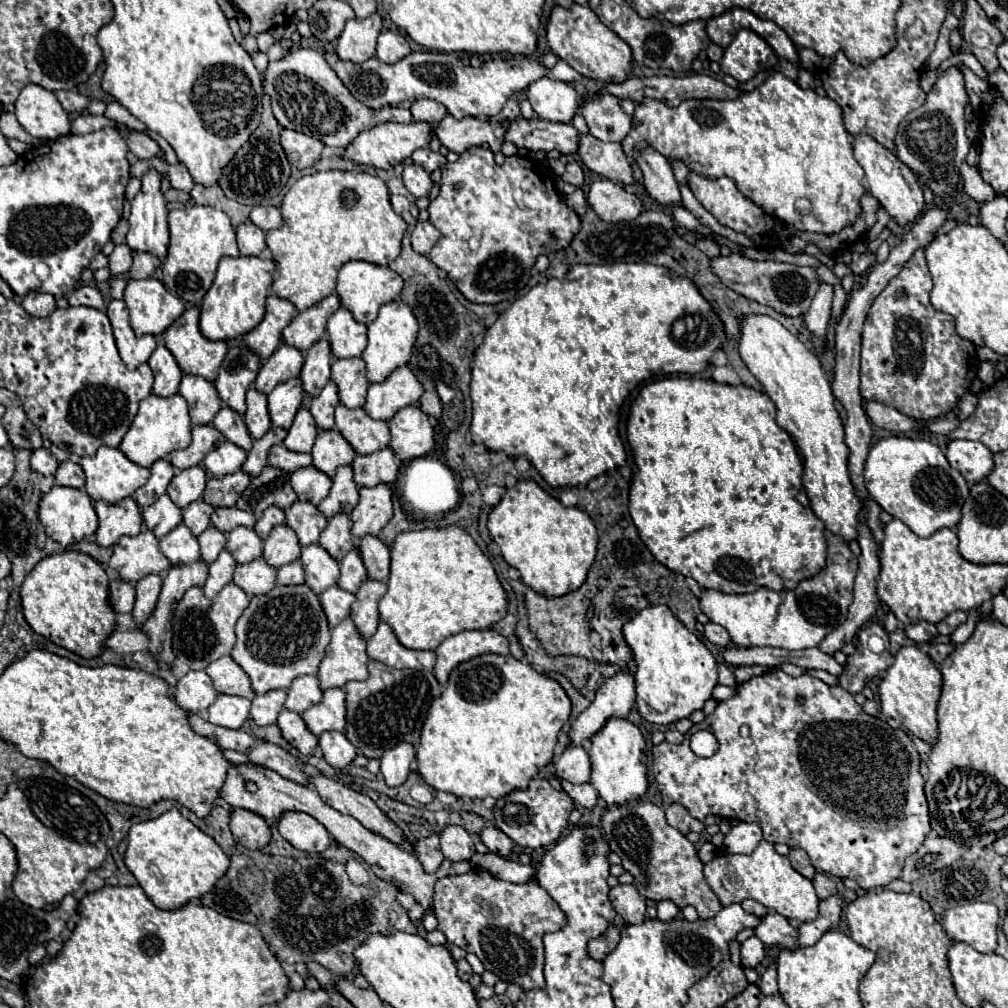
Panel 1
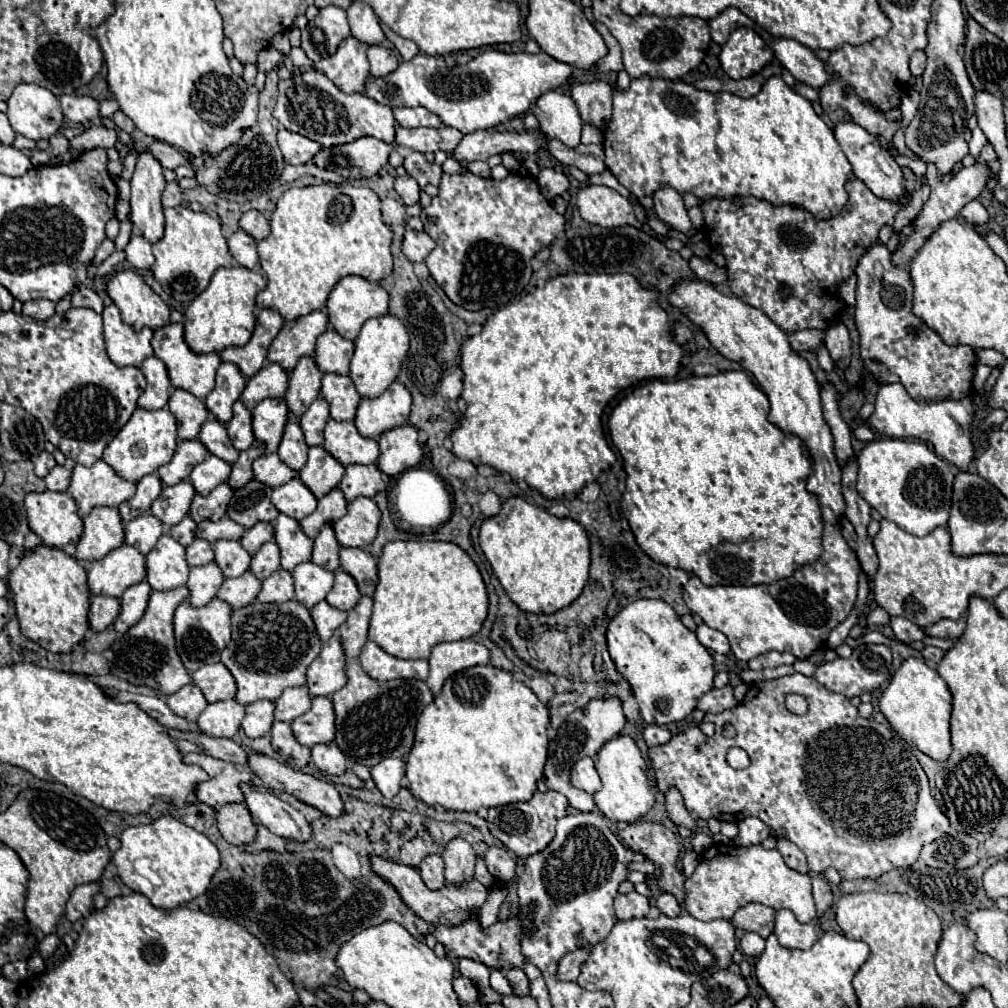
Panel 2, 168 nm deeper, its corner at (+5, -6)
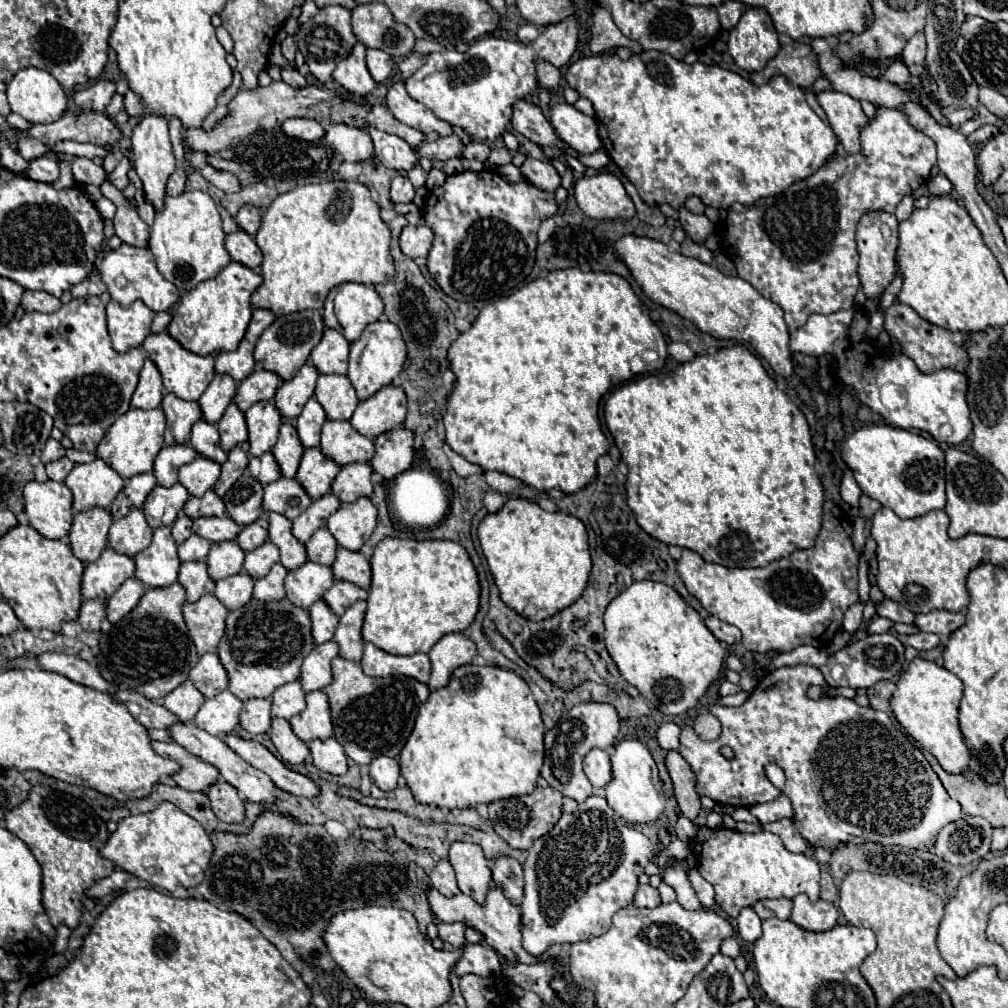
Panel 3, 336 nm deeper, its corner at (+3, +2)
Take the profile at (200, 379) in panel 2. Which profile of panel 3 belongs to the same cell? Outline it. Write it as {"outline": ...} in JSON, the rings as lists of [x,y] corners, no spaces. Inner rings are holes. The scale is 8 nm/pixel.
{"outline":[[[167,331],[163,333],[157,333],[157,335],[149,335],[145,341],[143,341],[143,351],[147,353],[147,357],[157,365],[157,369],[161,371],[161,377],[163,377],[163,385],[165,385],[165,391],[169,393],[175,393],[177,397],[181,399],[189,399],[189,401],[197,401],[203,391],[207,389],[207,385],[211,383],[213,375],[215,375],[215,357],[213,355],[195,355],[191,351],[187,351],[185,347],[179,345],[179,341],[175,341]]]}

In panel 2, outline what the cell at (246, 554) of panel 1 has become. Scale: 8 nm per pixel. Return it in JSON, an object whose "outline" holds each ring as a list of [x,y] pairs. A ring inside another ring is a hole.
{"outline":[[[217,541],[213,545],[215,563],[219,565],[221,573],[229,577],[239,577],[249,569],[251,555],[241,547],[239,541]]]}

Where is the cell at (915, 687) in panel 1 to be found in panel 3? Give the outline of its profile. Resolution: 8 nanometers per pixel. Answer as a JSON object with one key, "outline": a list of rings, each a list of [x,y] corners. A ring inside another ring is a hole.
{"outline":[[[915,657],[909,663],[907,671],[897,681],[897,689],[891,697],[891,711],[899,721],[899,725],[929,753],[933,753],[939,765],[949,773],[963,773],[971,759],[971,753],[963,741],[957,721],[957,709],[961,697],[963,697],[963,683],[959,681],[959,677],[923,657]]]}

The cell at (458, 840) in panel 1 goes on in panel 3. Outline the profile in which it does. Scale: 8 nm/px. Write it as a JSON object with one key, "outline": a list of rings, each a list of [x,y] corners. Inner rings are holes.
{"outline":[[[455,841],[449,849],[449,863],[457,873],[459,889],[483,903],[491,883],[491,871],[487,867],[487,859],[483,857],[483,849],[469,841]]]}

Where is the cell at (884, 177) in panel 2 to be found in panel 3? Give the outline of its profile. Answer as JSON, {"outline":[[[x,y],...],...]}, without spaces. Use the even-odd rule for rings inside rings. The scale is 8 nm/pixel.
{"outline":[[[823,91],[817,95],[817,99],[827,113],[829,125],[837,133],[843,149],[847,153],[859,153],[859,133],[869,121],[859,101],[839,91]]]}

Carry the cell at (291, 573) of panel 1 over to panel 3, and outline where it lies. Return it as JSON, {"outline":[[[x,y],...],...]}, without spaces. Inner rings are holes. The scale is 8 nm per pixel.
{"outline":[[[277,563],[271,567],[271,571],[257,579],[255,581],[255,591],[253,591],[253,597],[255,599],[261,599],[261,601],[273,601],[273,599],[285,599],[287,591],[283,589],[283,581],[285,581],[285,575],[287,575],[287,569]]]}

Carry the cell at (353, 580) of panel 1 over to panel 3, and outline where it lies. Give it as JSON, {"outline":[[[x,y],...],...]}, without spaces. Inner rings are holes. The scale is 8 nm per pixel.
{"outline":[[[335,581],[333,587],[323,595],[323,601],[331,607],[335,615],[343,615],[355,601],[365,599],[367,591],[351,585],[349,581]]]}

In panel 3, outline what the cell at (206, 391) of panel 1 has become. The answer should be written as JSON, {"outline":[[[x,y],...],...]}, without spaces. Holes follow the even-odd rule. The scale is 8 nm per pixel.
{"outline":[[[165,393],[161,403],[167,415],[167,429],[165,429],[165,443],[189,443],[191,425],[203,417],[197,401],[179,399],[175,393]]]}

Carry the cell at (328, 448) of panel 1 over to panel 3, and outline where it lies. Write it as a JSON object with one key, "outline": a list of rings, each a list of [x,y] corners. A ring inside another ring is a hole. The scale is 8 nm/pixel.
{"outline":[[[319,447],[305,449],[295,479],[305,487],[311,499],[319,499],[331,489],[331,483],[337,477],[339,469],[341,467],[333,459],[323,455]]]}

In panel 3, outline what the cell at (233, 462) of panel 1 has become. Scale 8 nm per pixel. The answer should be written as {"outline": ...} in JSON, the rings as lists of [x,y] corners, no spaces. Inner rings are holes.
{"outline":[[[197,457],[195,461],[179,469],[179,483],[185,485],[191,495],[203,497],[203,493],[219,481],[219,473],[221,473],[219,463],[207,457]]]}

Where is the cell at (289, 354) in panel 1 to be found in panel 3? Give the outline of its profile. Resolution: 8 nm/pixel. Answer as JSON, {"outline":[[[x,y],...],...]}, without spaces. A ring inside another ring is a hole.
{"outline":[[[255,369],[247,379],[241,381],[235,403],[241,411],[247,411],[257,401],[269,401],[275,397],[281,379],[277,373],[267,369]]]}

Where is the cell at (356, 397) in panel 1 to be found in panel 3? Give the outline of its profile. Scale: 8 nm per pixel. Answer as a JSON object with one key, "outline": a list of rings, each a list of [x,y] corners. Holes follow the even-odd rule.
{"outline":[[[319,375],[315,399],[323,405],[327,419],[349,421],[359,399],[355,395],[355,387],[351,385],[347,375]]]}

